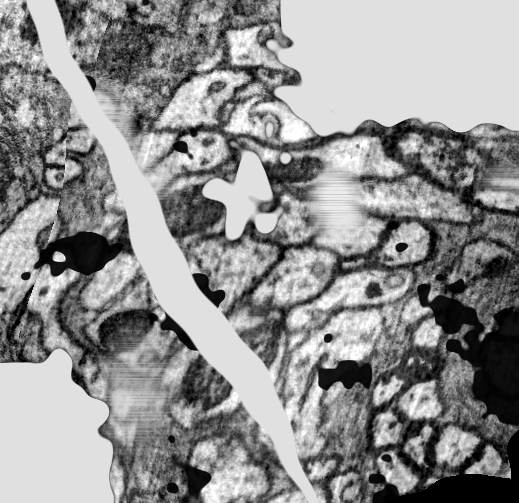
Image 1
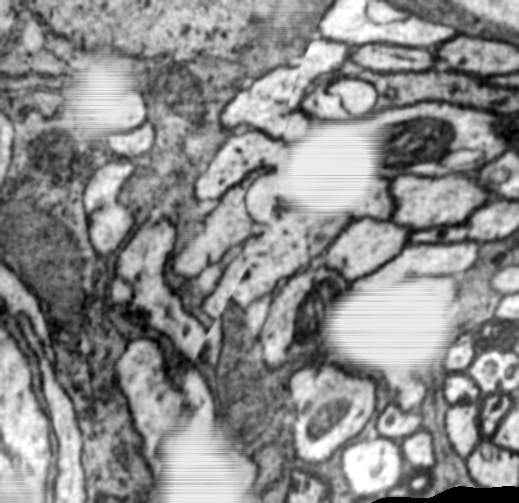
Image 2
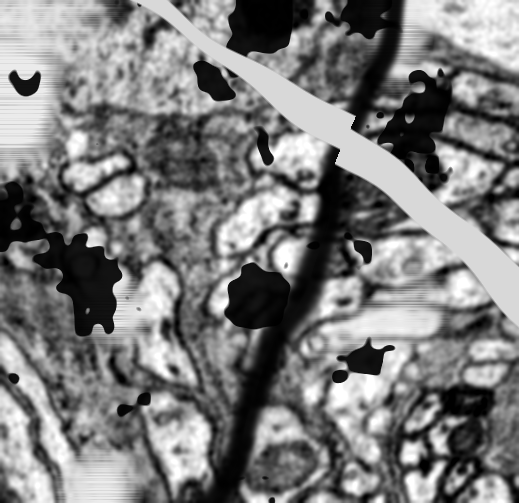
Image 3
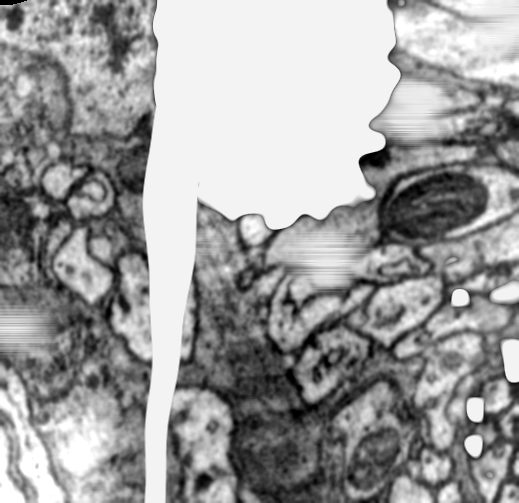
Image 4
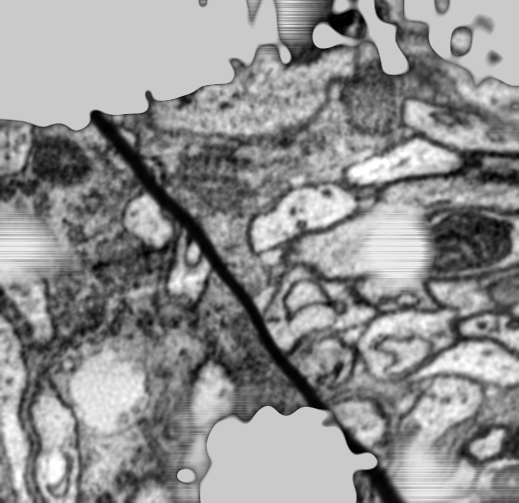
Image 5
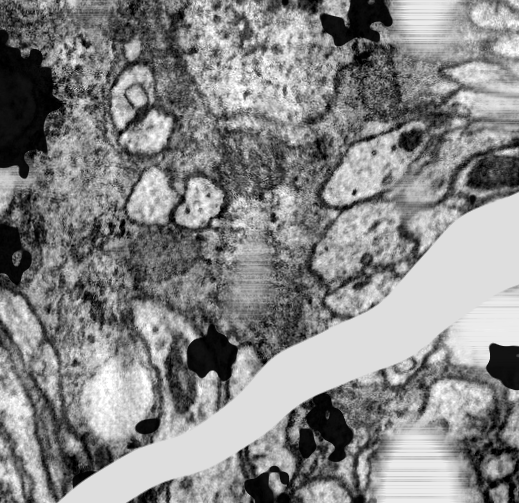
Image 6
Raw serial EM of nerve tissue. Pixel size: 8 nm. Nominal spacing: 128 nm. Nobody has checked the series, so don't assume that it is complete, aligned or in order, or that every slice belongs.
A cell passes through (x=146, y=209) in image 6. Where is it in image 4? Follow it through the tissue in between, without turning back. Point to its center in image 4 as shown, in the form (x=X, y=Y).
(x=91, y=280)

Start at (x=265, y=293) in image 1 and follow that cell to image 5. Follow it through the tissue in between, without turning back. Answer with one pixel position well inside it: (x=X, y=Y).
(x=438, y=328)

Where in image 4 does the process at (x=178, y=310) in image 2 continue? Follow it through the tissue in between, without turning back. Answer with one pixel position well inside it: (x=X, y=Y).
(x=137, y=317)

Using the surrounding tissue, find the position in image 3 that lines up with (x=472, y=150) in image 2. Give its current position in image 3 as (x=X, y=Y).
(x=440, y=190)

